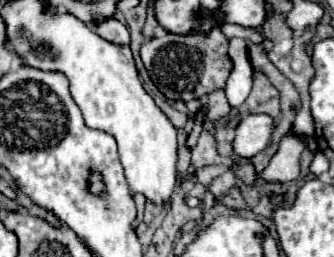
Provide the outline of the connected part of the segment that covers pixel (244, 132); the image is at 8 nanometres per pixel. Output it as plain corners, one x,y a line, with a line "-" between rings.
246,115
236,125
236,135
232,141
234,155
252,159
270,145
274,131
274,119
270,115

